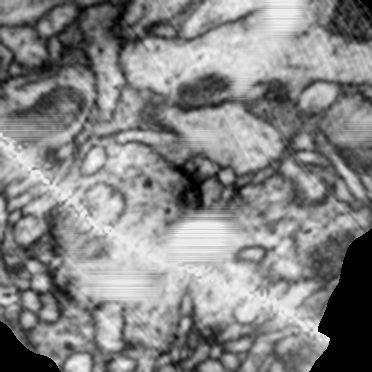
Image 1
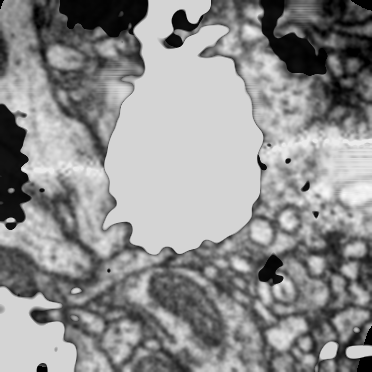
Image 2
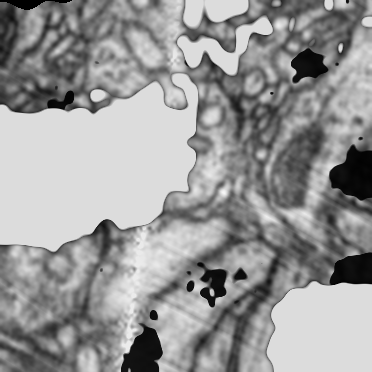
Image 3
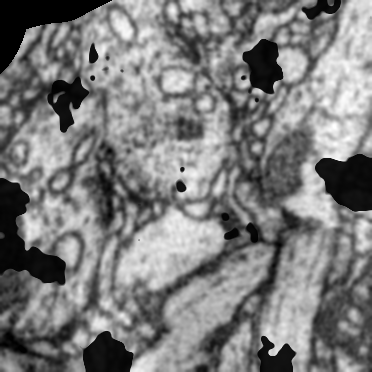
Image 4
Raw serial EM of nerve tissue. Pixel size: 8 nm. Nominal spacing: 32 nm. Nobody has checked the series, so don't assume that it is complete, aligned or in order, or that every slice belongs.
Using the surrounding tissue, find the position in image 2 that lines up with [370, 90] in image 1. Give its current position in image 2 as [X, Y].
[39, 12]

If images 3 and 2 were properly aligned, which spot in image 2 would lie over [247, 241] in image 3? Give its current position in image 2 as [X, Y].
[123, 234]

